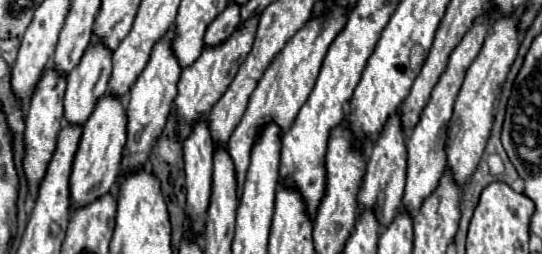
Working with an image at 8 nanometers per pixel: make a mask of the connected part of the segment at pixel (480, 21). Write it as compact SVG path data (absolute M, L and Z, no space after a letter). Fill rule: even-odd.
M484 16L476 18L470 32L464 36L464 40L452 52L452 56L448 60L448 68L440 76L438 84L434 86L430 102L426 104L426 108L420 116L420 122L414 126L412 136L408 136L408 142L406 142L408 168L406 168L406 188L404 188L402 204L410 216L414 216L414 212L420 210L422 202L436 190L436 186L446 170L444 168L444 128L448 128L448 120L452 118L452 104L456 100L456 92L460 92L460 80L464 80L464 72L468 70L468 64L472 64L472 60L478 56L478 52L484 44L486 32L488 32L488 20L484 20Z

